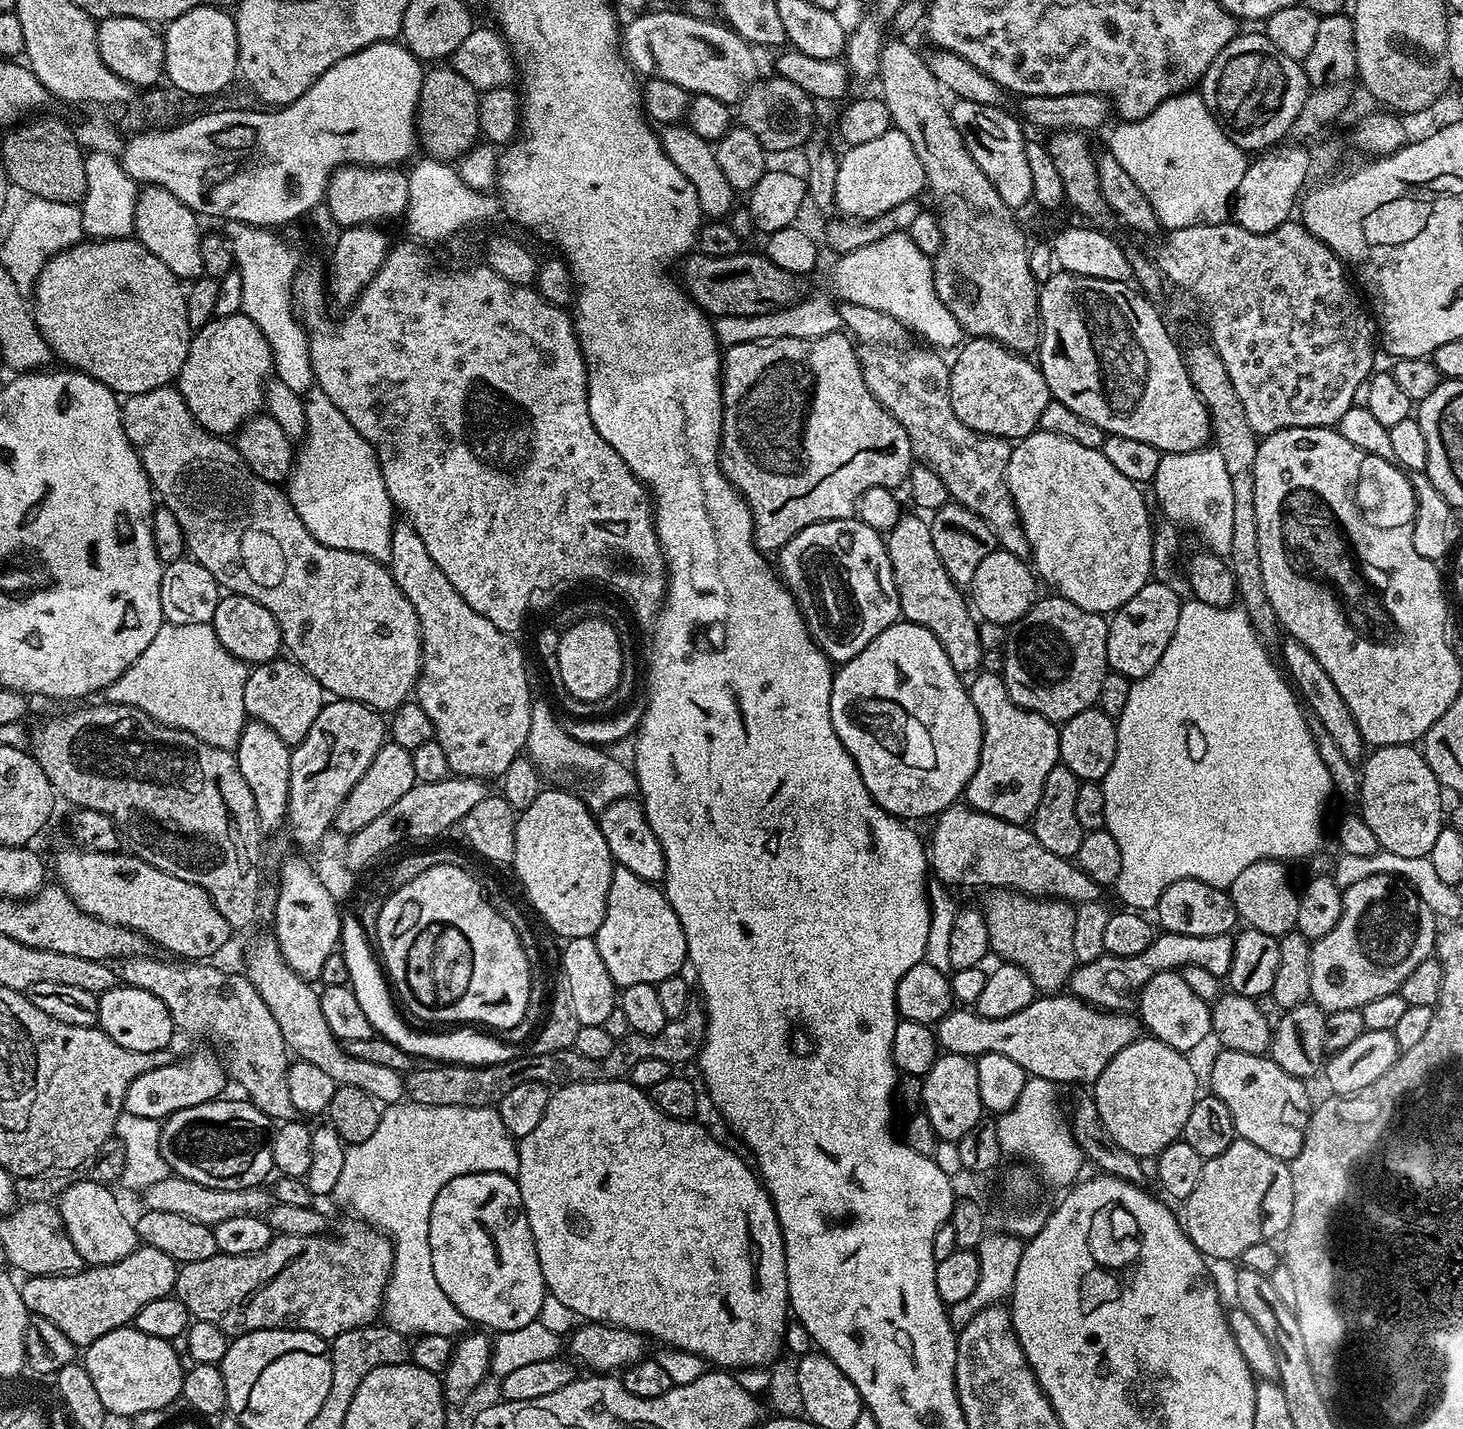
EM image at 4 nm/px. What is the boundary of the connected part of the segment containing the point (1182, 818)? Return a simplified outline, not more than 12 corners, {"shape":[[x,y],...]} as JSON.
{"shape":[[1181,606],[1102,781],[1114,891],[1311,858],[1334,792],[1244,607]]}

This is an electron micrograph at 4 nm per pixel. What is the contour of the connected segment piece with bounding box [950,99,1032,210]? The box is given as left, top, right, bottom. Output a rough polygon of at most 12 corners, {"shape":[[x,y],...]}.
{"shape":[[957,99],[970,157],[1020,210],[1032,200],[1026,135],[1003,107]]}

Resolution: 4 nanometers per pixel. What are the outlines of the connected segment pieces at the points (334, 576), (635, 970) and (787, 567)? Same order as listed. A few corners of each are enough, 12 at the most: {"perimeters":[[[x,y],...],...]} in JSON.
{"perimeters":[[[175,387],[122,404],[187,555],[329,697],[391,714],[420,623]],[[612,869],[594,939],[620,990],[658,985],[688,958],[653,881]],[[859,518],[778,553],[833,665],[901,619],[885,537]]]}

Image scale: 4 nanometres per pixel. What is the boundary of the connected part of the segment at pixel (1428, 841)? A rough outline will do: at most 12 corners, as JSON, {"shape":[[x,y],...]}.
{"shape":[[1419,747],[1363,761],[1358,812],[1385,853],[1423,861],[1446,827]]}

